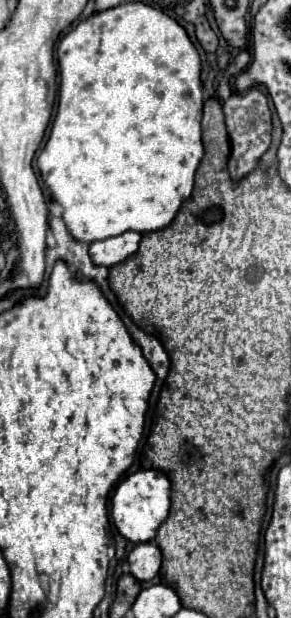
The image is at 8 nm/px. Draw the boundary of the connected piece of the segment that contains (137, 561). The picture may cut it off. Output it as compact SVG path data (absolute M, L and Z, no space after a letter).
M153 541L139 543L127 555L131 575L137 581L151 581L161 569L161 551Z

